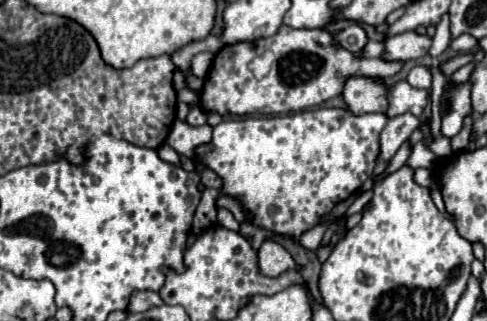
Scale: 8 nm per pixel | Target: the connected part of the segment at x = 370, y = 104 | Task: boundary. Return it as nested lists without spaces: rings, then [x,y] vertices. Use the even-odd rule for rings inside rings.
[[[350,77],[344,85],[344,101],[352,113],[384,113],[388,101],[384,97],[386,85],[370,77]]]

